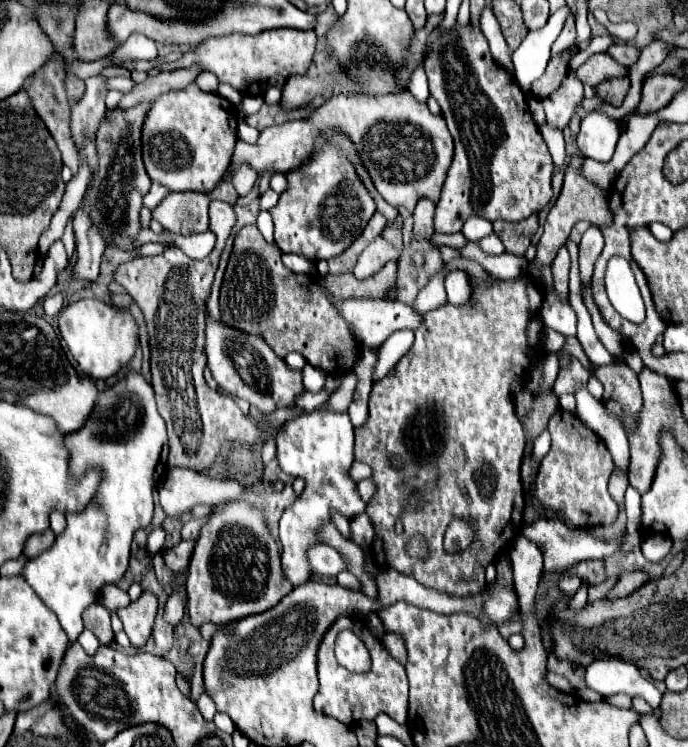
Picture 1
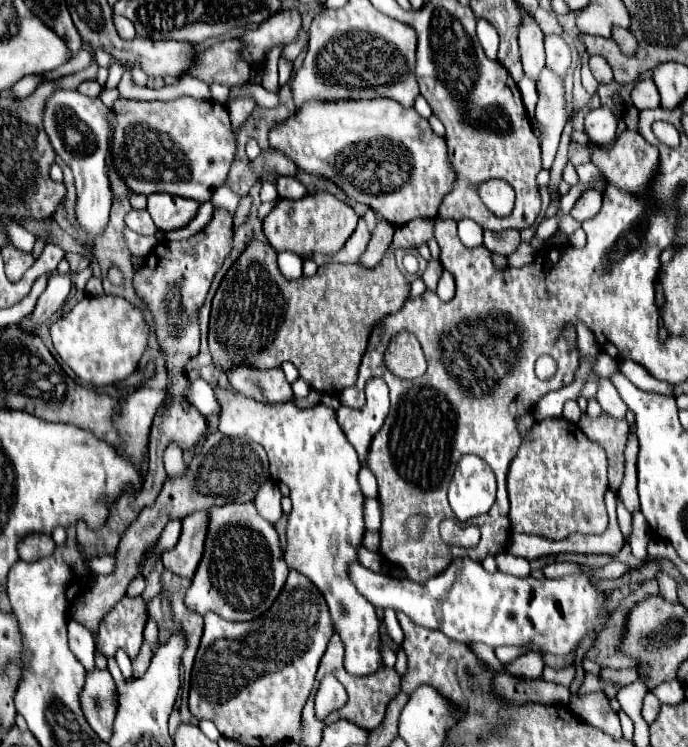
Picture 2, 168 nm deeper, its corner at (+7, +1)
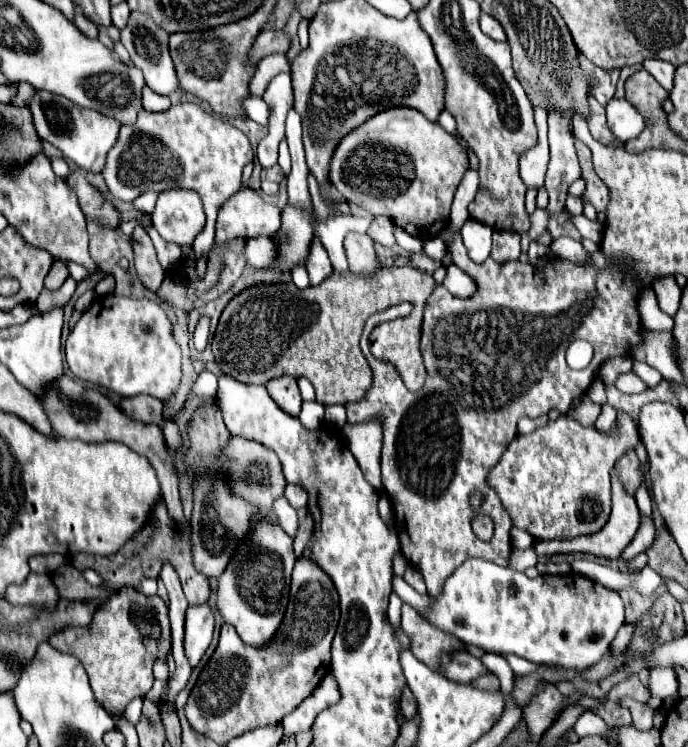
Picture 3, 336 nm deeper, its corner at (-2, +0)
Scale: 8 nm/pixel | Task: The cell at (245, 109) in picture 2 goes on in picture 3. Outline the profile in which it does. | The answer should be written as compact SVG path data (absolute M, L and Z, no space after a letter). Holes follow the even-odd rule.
M269 54L257 64L257 72L251 80L251 94L261 96L269 84L269 80L281 72L289 72L289 62L285 54Z

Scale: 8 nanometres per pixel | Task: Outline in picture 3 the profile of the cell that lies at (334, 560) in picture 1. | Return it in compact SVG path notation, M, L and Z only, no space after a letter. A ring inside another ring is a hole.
M481 558L465 560L453 576L445 582L441 596L431 598L431 612L425 616L433 626L453 634L461 642L479 646L487 652L497 654L517 654L521 658L533 658L535 664L559 664L565 668L589 668L609 648L617 630L625 624L623 602L619 594L611 588L601 586L595 580L589 580L581 574L565 574L565 576L537 576L527 578L523 572L501 568L493 562L485 562Z

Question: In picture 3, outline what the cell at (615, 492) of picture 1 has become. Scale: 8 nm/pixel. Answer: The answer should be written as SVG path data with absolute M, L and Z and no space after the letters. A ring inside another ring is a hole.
M611 470L611 486L613 486L613 510L611 516L605 524L605 528L601 528L601 532L589 534L589 536L577 536L571 540L537 540L535 542L535 550L539 556L553 556L553 554L569 554L569 552L585 552L585 554L593 554L593 556L603 556L603 558L619 558L621 552L629 546L629 542L633 540L633 536L639 530L641 524L641 514L637 510L635 504L635 496L625 492L619 476L615 470Z

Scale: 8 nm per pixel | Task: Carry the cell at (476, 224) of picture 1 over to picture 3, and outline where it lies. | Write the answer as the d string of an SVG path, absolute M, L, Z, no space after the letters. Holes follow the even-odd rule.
M467 220L461 228L463 244L469 252L469 258L475 262L485 262L491 252L491 234L493 230L485 224L477 224L477 220Z

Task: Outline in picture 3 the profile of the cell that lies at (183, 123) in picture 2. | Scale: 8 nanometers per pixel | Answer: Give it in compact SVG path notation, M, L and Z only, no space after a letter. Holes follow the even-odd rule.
M179 104L171 106L171 110L165 114L143 110L133 126L123 126L117 144L107 154L103 178L109 192L123 202L133 202L149 188L157 192L171 188L191 188L201 194L207 224L193 242L197 273L201 278L206 271L207 254L213 246L219 206L229 196L239 192L243 166L249 162L253 162L253 150L241 130L231 126L227 120L205 112L197 104Z

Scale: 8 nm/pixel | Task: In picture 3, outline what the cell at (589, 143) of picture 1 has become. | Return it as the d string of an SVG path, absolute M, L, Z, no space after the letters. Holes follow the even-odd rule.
M613 98L607 102L607 124L623 144L637 138L645 128L643 116L625 98Z

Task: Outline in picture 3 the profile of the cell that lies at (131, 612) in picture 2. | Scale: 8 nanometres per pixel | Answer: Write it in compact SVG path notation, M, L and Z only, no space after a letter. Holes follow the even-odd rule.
M121 588L101 608L89 626L69 626L49 636L55 650L73 654L87 670L97 704L111 716L125 710L133 698L143 698L153 684L155 660L167 660L171 652L171 626L167 606L159 596L145 596L135 588Z

